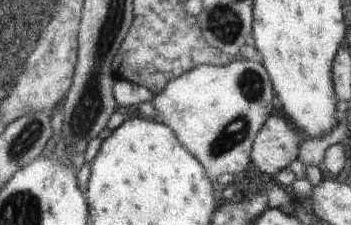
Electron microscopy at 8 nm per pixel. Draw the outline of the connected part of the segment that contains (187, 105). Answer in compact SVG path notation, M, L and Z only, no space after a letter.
M235 57L227 65L200 65L178 78L172 79L159 95L153 98L158 117L154 120L166 124L186 148L206 169L209 177L216 180L220 174L236 176L244 172L251 162L251 150L258 131L272 112L273 84L262 63Z

